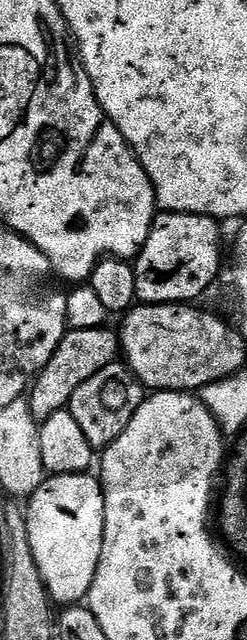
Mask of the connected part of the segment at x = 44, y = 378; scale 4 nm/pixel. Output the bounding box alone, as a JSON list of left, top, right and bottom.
[28,327,121,422]

